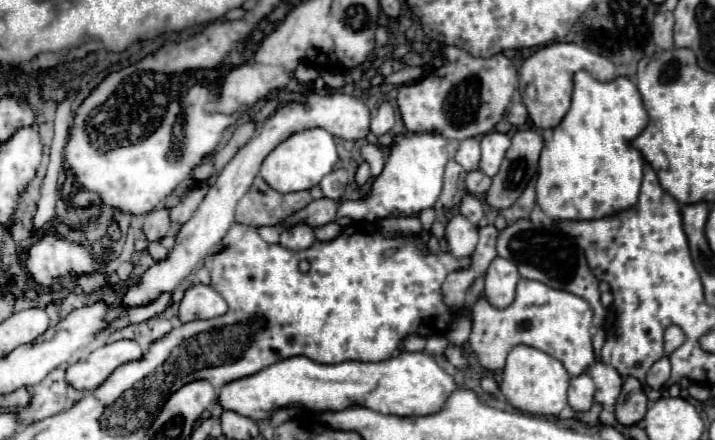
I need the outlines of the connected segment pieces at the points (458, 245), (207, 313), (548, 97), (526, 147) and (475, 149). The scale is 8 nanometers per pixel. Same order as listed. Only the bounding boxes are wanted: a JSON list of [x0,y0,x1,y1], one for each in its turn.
[[446,215,478,259],[180,283,228,323],[520,43,618,129],[486,129,544,209],[454,139,480,171]]

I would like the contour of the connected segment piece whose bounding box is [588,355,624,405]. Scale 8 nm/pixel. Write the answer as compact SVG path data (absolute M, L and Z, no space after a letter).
M596 355L596 361L588 369L588 373L590 373L590 377L596 383L594 401L598 401L602 405L614 405L616 397L620 395L620 385L624 383L624 379L620 377L620 373L616 373L616 369L604 365L599 355Z

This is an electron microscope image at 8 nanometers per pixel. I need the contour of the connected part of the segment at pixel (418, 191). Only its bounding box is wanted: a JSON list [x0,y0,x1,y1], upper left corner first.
[338,133,450,221]

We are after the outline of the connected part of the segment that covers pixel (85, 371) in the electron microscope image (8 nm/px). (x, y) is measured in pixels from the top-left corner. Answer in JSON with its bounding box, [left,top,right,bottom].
[66,341,144,391]

